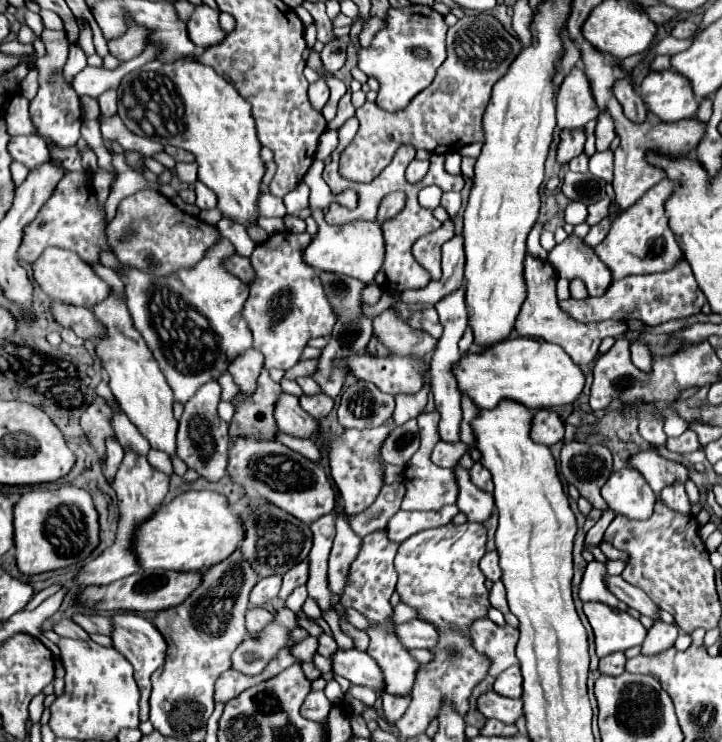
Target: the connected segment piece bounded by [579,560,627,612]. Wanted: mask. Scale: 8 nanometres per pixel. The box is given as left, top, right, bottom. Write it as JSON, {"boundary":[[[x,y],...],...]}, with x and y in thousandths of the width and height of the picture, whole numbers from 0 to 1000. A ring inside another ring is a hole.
{"boundary":[[[816,757],[813,760],[813,768],[807,774],[807,782],[802,787],[802,806],[807,811],[819,811],[819,809],[827,809],[827,811],[838,811],[843,814],[846,819],[855,819],[860,825],[868,822],[868,814],[860,811],[855,803],[849,803],[838,787],[838,774],[841,774],[841,765],[835,757]]]}

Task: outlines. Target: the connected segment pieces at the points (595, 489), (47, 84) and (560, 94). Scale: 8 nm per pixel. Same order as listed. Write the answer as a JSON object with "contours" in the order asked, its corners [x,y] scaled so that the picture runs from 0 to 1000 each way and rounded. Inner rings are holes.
{"contours":[[[[785,596],[777,606],[774,633],[788,652],[794,652],[821,685],[841,687],[832,658],[849,639],[849,612],[835,598]]],[[[60,40],[57,46],[60,59],[65,65],[62,75],[51,75],[48,89],[54,94],[54,124],[43,135],[40,148],[43,148],[43,162],[51,170],[51,181],[60,186],[68,186],[76,197],[93,199],[104,197],[109,189],[109,173],[112,173],[112,143],[109,143],[109,129],[101,121],[101,116],[87,105],[87,89],[93,84],[93,43],[90,40]]],[[[794,92],[769,129],[771,170],[777,175],[807,173],[813,164],[830,156],[830,143],[819,127],[819,113],[805,92]]]]}

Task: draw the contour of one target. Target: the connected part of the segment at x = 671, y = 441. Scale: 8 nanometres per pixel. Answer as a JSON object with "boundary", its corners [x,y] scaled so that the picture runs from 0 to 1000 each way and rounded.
{"boundary":[[[949,580],[940,590],[924,590],[924,606],[938,612],[954,612],[954,609],[971,606],[971,598],[960,580]]]}

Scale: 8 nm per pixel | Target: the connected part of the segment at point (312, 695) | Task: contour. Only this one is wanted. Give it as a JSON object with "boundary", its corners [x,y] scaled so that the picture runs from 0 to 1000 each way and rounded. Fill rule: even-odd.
{"boundary":[[[428,933],[417,951],[417,962],[436,973],[450,973],[450,968],[456,965],[456,957],[458,957],[458,946],[447,933]]]}

